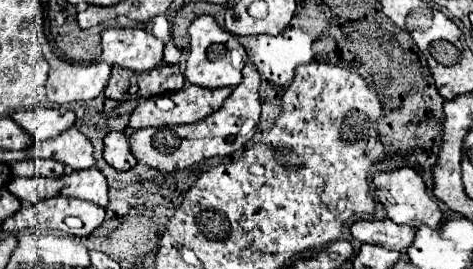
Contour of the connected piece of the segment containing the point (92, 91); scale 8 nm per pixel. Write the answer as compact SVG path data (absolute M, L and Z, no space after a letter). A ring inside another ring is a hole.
M51 49L45 51L49 61L47 99L55 105L67 105L73 101L89 101L105 91L111 75L107 63L69 63L59 59Z

